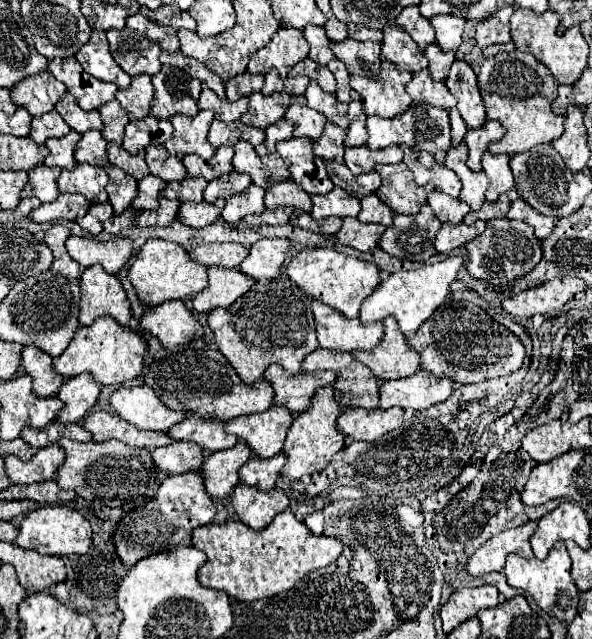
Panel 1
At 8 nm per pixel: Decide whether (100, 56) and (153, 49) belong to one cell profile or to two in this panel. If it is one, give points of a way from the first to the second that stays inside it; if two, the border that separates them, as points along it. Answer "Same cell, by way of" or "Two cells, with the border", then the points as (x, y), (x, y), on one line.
Two cells, with the border (106, 32), (109, 50), (114, 61), (118, 63), (122, 71), (131, 75), (131, 77)

